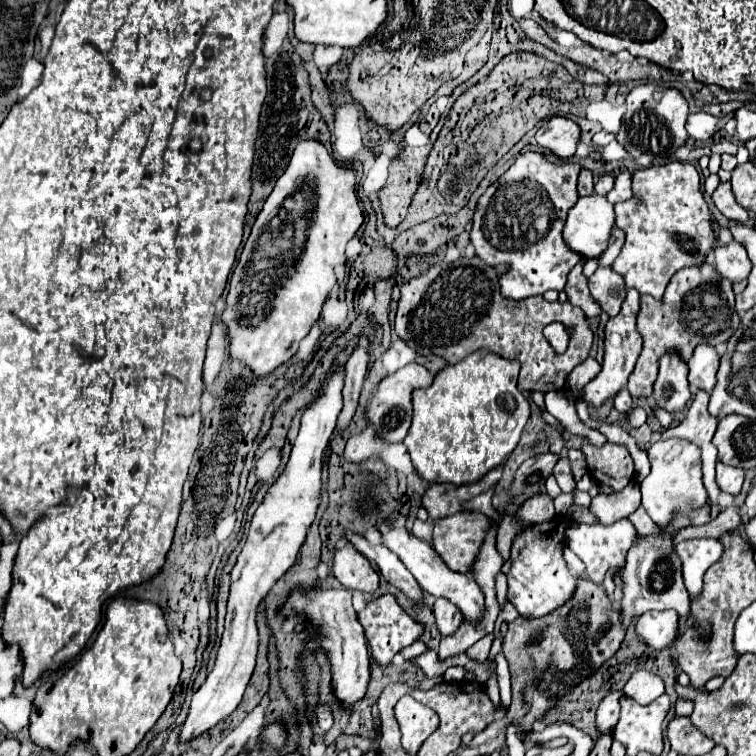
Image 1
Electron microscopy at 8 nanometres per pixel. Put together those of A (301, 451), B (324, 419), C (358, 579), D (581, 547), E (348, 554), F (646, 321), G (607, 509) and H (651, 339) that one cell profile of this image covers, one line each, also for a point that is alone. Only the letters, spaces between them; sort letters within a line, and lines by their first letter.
A B
C E
D
F H
G

